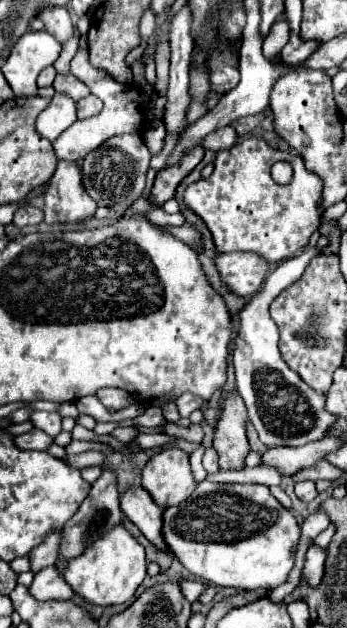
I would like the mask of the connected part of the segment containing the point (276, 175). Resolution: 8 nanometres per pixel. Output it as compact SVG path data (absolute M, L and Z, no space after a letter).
M276 163L276 165L272 167L272 179L274 179L278 185L290 183L290 179L292 179L292 165L290 165L290 163Z

